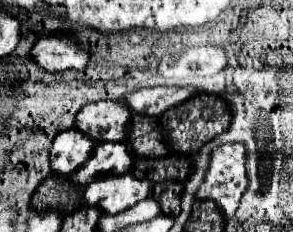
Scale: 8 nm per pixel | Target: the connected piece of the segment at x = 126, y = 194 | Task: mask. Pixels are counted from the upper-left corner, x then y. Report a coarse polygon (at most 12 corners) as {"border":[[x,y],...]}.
{"border":[[131,174],[97,180],[85,204],[117,214],[151,196]]}

